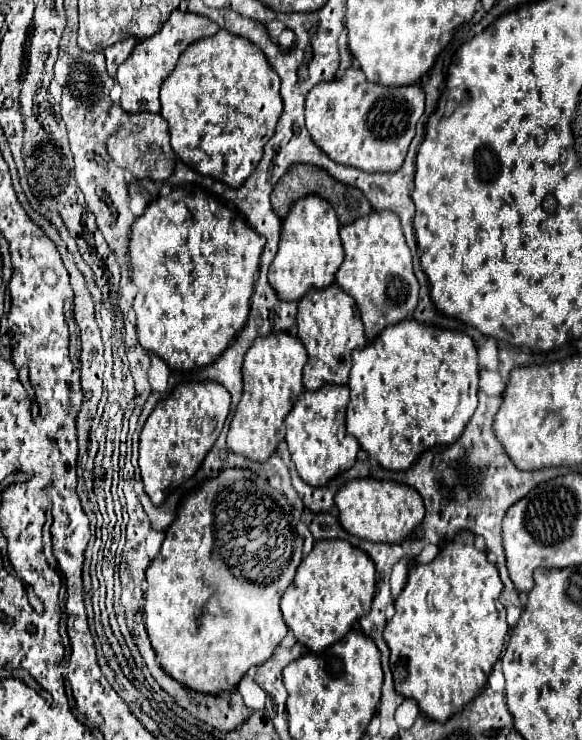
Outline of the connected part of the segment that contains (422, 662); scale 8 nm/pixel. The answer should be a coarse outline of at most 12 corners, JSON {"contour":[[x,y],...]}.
{"contour":[[471,531],[411,567],[383,639],[397,693],[449,719],[509,631]]}

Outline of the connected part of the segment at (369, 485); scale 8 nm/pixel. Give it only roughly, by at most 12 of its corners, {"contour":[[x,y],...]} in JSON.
{"contour":[[371,477],[335,495],[347,533],[403,541],[423,521],[413,487]]}

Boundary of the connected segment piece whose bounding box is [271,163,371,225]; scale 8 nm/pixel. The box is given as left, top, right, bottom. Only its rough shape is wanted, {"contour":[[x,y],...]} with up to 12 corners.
{"contour":[[291,165],[271,191],[283,219],[299,197],[319,195],[341,225],[371,213],[359,189],[315,165]]}

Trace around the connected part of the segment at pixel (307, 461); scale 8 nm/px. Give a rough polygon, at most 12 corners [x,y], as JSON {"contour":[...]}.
{"contour":[[347,385],[303,391],[285,417],[309,485],[353,467]]}

